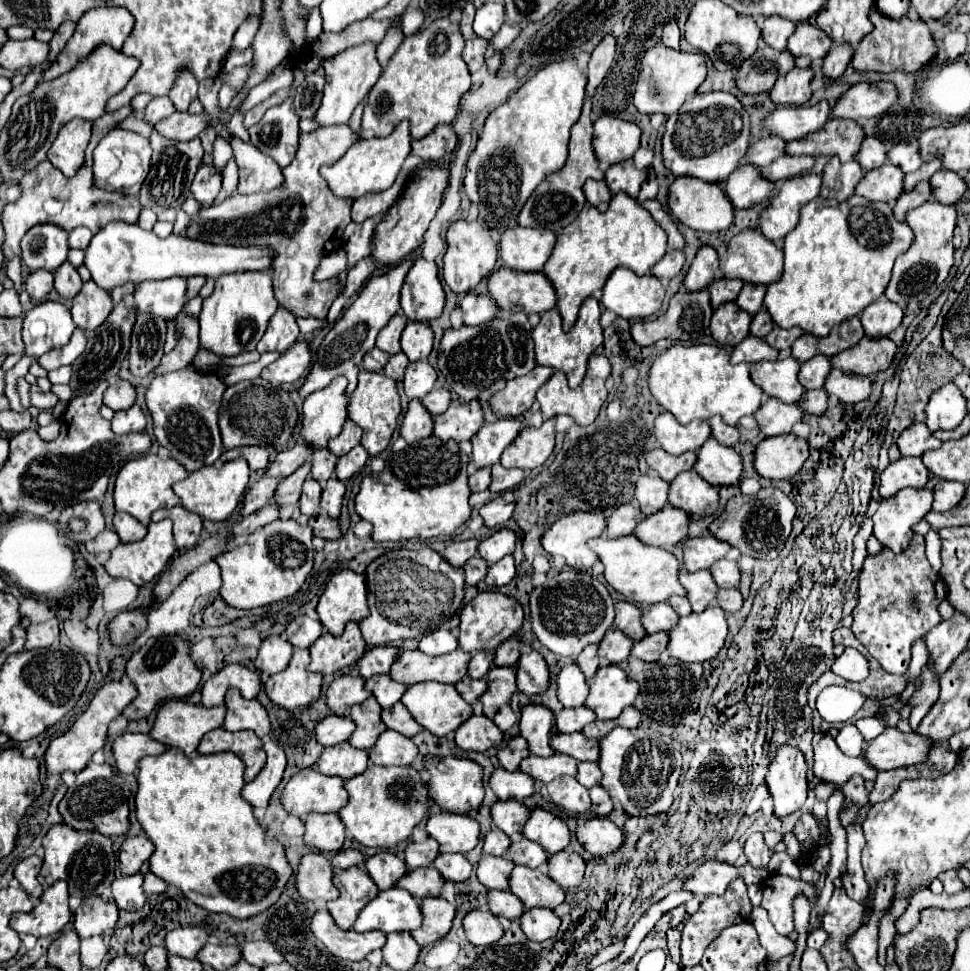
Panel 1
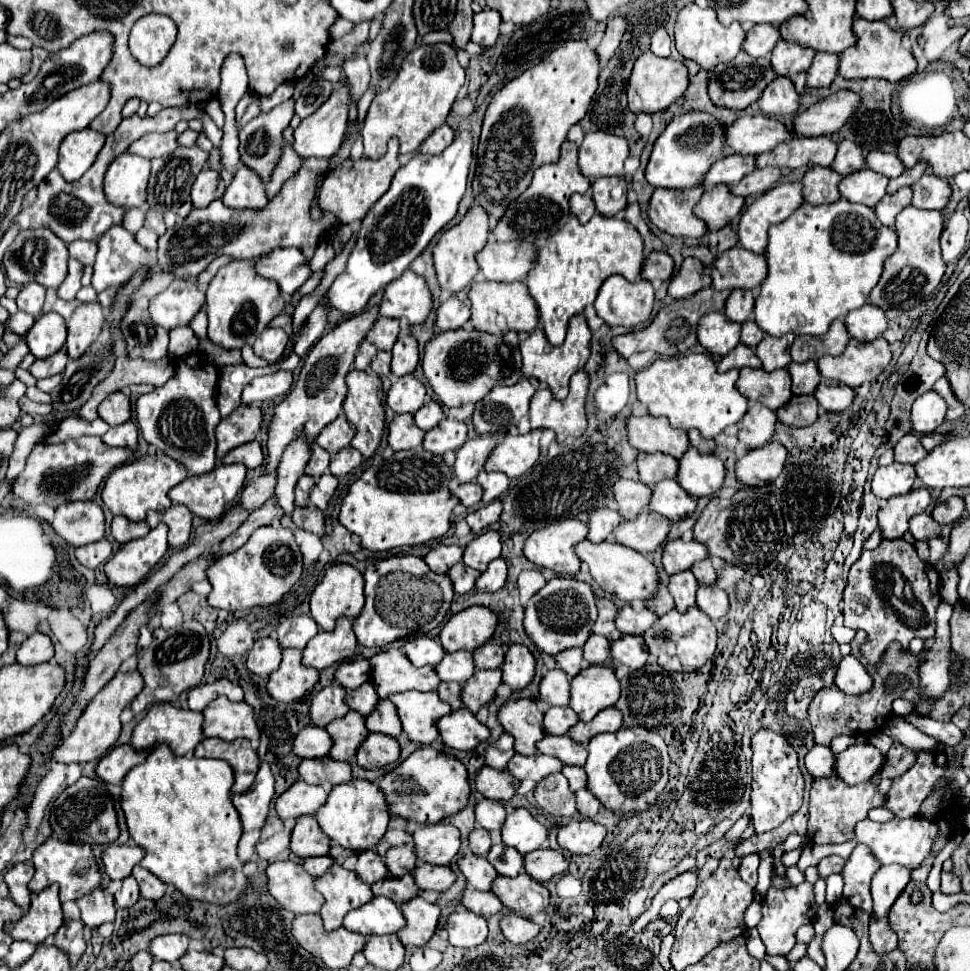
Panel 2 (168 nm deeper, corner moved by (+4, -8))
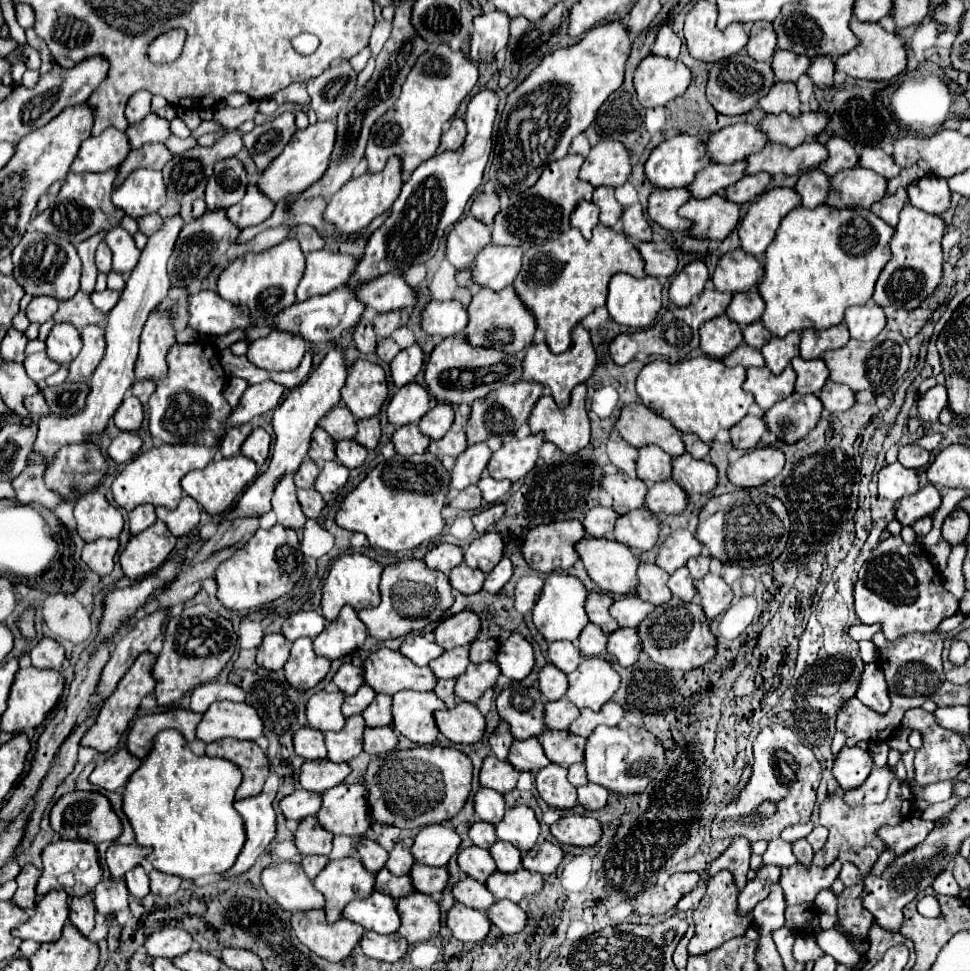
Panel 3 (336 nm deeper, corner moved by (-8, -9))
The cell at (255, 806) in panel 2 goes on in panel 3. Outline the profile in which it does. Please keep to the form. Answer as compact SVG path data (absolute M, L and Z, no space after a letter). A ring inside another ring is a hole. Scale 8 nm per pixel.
M274 791L260 793L248 799L240 799L234 803L234 809L244 819L244 831L246 831L246 843L232 865L222 877L240 875L246 873L258 859L258 855L270 845L270 841L276 835L276 813L272 809Z

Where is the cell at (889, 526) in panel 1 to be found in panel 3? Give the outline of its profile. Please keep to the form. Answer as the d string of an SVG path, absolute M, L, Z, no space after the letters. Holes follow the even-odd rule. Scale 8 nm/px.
M924 485L920 491L916 491L914 495L902 497L898 501L898 511L896 511L896 519L902 525L912 525L914 521L918 521L920 517L926 515L934 515L936 509L940 507L940 493L934 485Z

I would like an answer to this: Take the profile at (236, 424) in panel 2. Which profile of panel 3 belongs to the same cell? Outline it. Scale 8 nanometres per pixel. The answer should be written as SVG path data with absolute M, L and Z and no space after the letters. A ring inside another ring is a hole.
M246 423L246 425L240 425L240 427L234 427L234 429L228 429L228 433L224 435L222 439L222 445L220 445L220 453L222 457L234 457L240 453L240 447L244 443L244 439L250 435L252 431L252 425Z

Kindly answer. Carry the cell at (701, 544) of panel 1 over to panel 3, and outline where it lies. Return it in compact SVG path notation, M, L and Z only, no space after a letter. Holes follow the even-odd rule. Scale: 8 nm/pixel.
M676 529L658 547L656 565L662 567L666 573L674 573L676 569L684 567L690 557L698 557L700 553L700 541L688 529Z

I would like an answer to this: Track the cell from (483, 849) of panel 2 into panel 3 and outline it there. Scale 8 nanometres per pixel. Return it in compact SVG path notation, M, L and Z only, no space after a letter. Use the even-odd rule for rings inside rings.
M484 821L474 823L474 825L468 829L468 835L470 835L472 843L474 843L476 847L482 847L482 849L490 849L490 845L496 841L494 827L492 827L490 823L484 823Z

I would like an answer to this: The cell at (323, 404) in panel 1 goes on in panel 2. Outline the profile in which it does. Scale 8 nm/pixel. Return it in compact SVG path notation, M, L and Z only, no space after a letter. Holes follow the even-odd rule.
M300 434L288 448L284 450L282 462L278 466L278 486L276 486L276 498L278 504L284 508L286 514L292 512L294 506L294 486L298 478L304 474L304 468L312 454L312 442L304 434Z

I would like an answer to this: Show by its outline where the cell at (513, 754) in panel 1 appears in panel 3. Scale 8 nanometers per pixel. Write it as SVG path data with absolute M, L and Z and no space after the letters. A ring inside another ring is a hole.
M500 721L494 729L494 733L490 735L490 747L494 751L494 755L502 761L506 761L508 757L508 749L512 745L512 735L510 735L510 729L508 729L508 723L506 721Z

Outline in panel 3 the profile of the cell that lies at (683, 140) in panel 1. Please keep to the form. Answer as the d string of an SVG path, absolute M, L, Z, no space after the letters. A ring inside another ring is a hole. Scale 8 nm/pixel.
M676 135L652 149L644 163L644 173L652 185L672 189L686 187L692 183L694 173L708 165L710 159L702 141L688 135Z

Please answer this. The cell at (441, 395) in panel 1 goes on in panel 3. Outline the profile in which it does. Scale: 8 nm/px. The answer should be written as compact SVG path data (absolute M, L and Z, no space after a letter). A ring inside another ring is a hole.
M438 403L420 419L418 427L422 429L422 433L426 437L436 441L436 439L442 439L448 433L452 421L454 421L454 409L446 403Z

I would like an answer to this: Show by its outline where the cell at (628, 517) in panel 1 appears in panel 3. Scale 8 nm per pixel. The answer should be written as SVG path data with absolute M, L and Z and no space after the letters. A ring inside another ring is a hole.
M596 505L596 507L592 507L584 515L582 525L584 525L586 535L590 535L590 537L604 537L606 533L610 533L614 529L614 521L616 519L618 519L618 513L614 509Z

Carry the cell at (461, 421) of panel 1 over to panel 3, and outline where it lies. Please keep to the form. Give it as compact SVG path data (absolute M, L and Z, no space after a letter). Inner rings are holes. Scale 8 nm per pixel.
M448 431L440 441L430 441L428 451L430 451L432 455L436 455L436 457L444 457L444 455L456 457L456 455L460 455L466 447L468 447L468 445L466 445L466 433L464 433L464 431L458 431L458 433Z

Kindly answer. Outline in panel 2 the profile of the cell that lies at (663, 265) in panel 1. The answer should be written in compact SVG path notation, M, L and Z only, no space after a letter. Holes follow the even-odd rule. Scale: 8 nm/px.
M652 252L642 266L642 278L648 282L666 282L674 274L674 260L666 252Z

